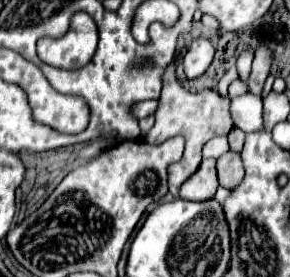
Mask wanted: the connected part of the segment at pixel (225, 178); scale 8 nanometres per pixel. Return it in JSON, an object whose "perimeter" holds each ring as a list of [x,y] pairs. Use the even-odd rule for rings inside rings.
{"perimeter":[[[229,151],[223,157],[219,157],[217,159],[217,173],[219,173],[219,185],[221,187],[225,187],[225,189],[237,187],[237,183],[241,183],[243,175],[245,175],[241,155]]]}

